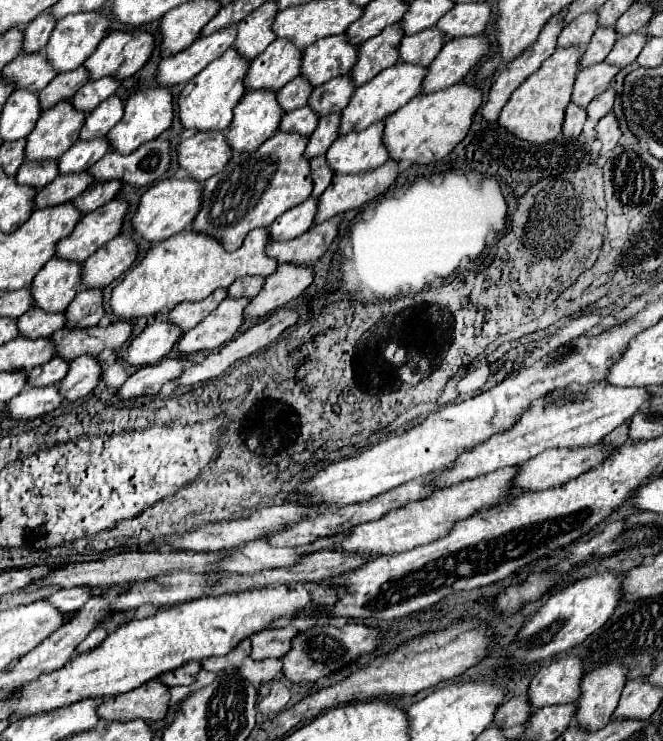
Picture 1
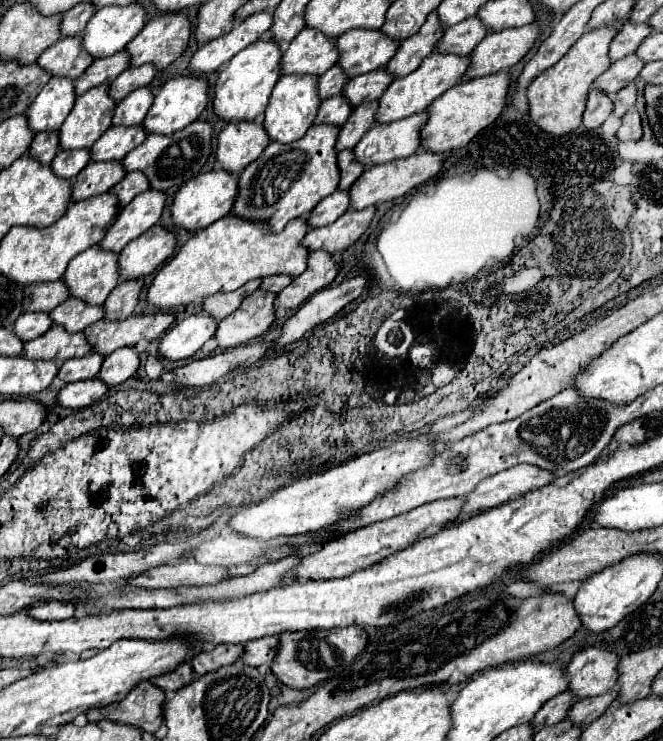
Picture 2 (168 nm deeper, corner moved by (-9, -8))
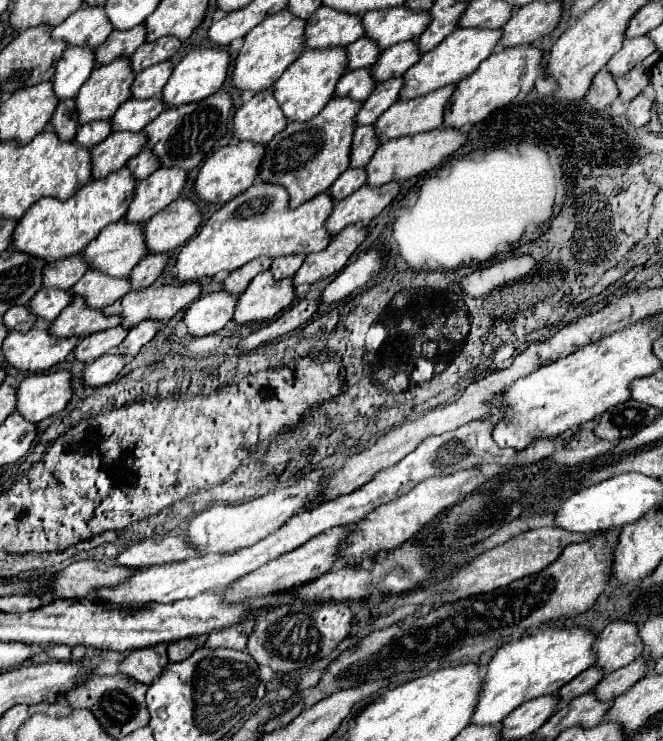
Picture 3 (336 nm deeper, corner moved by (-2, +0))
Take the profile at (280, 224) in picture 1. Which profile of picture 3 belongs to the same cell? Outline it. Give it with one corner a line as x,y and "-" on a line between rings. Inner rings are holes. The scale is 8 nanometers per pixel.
348,168
332,186
330,186
330,194
334,200
346,198
348,194
356,192
358,188
362,188
366,184
368,176
366,176
366,168

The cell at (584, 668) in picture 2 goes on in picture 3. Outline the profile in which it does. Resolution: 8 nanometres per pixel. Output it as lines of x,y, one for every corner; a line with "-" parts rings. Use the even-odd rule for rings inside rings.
612,622
602,632
594,644
598,654
596,664
606,672
614,672
632,660
636,660
644,652
644,642
638,634
636,622

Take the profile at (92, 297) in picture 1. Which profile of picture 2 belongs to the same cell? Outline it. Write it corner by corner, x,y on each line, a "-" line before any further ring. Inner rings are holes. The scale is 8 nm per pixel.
121,280
115,290
107,296
107,300
103,302
103,310
105,310
105,320
111,322
119,322
131,316
133,308
137,306
137,298
139,298
139,290
141,290
141,282
137,280

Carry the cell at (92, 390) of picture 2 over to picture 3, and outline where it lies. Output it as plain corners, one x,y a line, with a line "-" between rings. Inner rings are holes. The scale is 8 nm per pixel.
104,354
100,358
96,358
94,362
86,364
84,370
84,382
92,388
110,384
126,366
126,360
122,354

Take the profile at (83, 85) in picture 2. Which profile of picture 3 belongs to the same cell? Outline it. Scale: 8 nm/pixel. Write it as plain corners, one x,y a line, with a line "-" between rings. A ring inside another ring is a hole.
138,24
130,30
114,30
108,40
96,48
96,62
104,66
114,58
130,58
138,46
146,42
146,24

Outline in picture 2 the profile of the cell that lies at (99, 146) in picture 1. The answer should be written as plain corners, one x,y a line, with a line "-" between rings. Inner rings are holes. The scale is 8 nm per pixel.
139,126
129,128
109,128
91,148
89,156
91,162
109,162
109,160
123,160
133,148
137,148
147,134
139,130

